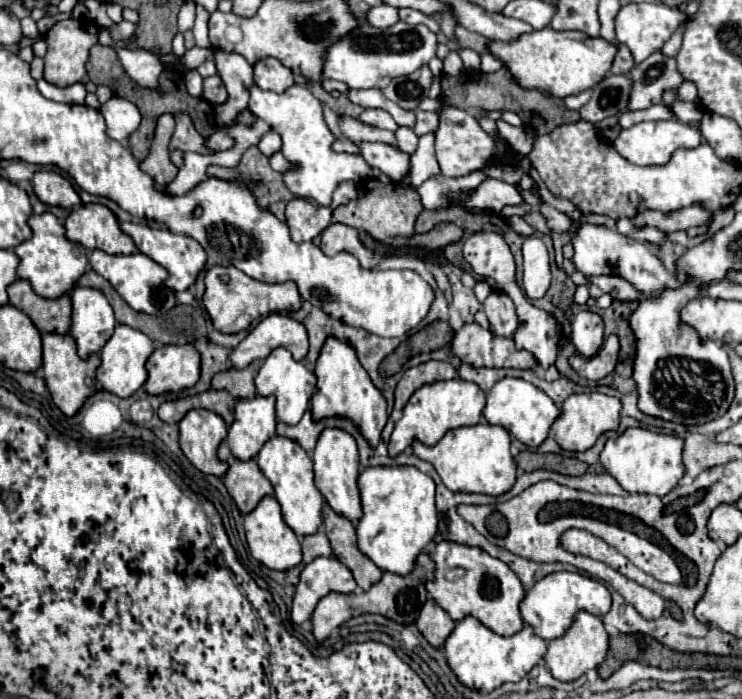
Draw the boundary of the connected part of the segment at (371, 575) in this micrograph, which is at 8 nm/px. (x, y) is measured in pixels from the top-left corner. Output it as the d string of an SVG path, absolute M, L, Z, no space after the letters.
M327 504L323 506L323 524L333 554L353 572L359 588L369 590L373 584L377 584L383 572L357 548L355 526L347 518L337 516Z

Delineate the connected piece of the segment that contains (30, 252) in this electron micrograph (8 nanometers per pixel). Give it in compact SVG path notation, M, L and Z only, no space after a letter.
M45 212L41 216L33 214L27 224L29 224L33 236L13 248L13 252L21 260L19 268L17 268L17 276L21 280L27 280L31 284L31 288L35 290L35 294L49 298L49 300L61 298L63 294L71 292L75 282L85 274L85 270L89 266L87 250L81 244L67 240L63 224L49 212Z

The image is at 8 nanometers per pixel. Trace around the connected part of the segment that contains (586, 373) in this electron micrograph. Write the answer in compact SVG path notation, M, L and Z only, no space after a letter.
M611 334L611 336L605 338L605 344L603 344L599 354L595 354L589 360L573 354L569 358L569 364L573 366L573 370L579 376L583 376L587 380L601 380L615 370L617 356L619 356L619 338L615 334Z

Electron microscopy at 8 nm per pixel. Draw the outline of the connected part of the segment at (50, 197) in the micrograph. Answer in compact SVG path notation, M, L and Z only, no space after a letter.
M39 170L39 172L35 172L31 184L33 184L33 192L37 194L37 198L49 206L73 208L75 204L81 202L79 194L71 186L71 182L57 172Z

